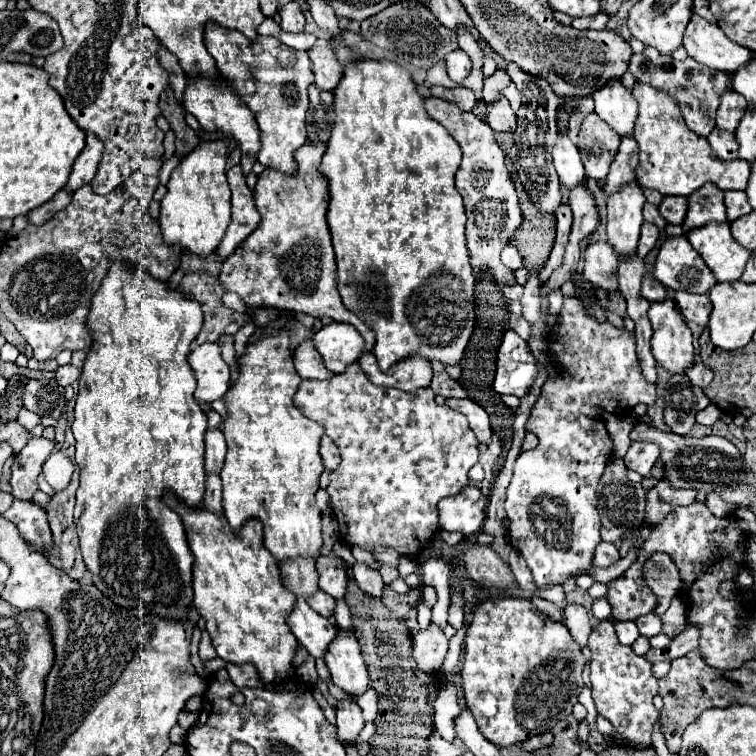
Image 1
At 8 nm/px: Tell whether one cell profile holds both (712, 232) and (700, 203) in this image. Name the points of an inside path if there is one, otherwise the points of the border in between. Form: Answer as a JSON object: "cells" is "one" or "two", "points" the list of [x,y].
{"cells":"two","points":[[685,232],[691,231],[692,229],[698,228],[699,226],[706,225],[706,223],[711,223],[712,221],[723,223],[727,220]]}

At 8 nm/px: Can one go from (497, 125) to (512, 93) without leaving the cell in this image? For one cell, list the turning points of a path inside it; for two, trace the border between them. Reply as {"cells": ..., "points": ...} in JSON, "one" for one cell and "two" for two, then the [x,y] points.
{"cells":"two","points":[[504,95],[505,98],[508,99],[508,101],[510,102],[511,110],[517,113]]}

